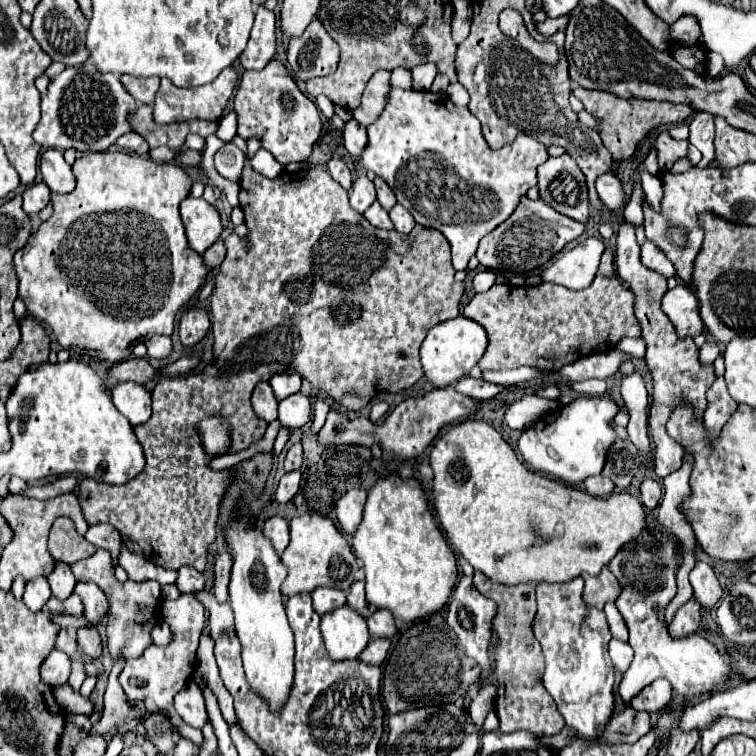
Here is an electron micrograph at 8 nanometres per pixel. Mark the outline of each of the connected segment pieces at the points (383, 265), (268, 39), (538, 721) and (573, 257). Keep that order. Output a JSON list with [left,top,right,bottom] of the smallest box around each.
[[75,165,463,571],[239,5,275,71],[473,571,563,735],[541,237,603,291]]

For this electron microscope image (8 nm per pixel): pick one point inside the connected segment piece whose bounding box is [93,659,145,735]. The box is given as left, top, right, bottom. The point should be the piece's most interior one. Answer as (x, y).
(117, 710)

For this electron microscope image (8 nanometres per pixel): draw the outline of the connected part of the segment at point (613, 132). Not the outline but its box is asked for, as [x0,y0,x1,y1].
[573,87,695,161]

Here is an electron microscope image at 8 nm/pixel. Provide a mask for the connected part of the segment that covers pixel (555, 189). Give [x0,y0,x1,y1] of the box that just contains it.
[539,153,589,223]

